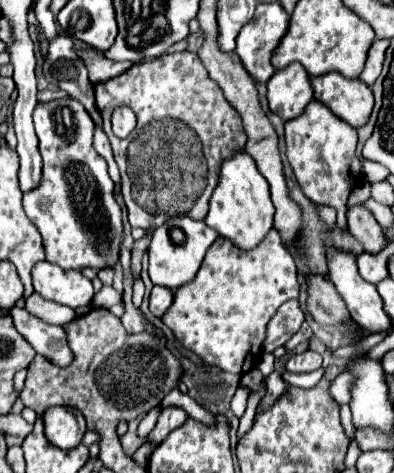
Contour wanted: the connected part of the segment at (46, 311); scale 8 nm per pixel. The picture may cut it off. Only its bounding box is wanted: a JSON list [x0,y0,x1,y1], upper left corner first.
[24,292,76,326]

